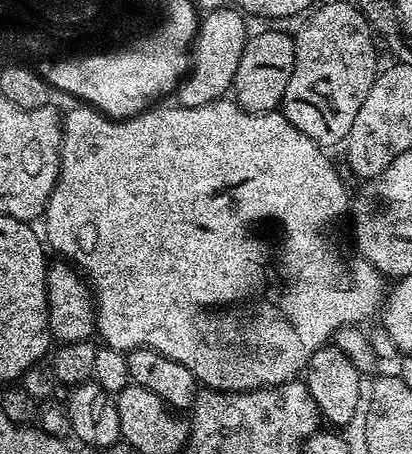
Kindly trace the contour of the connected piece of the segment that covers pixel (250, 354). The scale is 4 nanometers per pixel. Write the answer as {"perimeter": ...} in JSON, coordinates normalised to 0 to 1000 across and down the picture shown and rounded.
{"perimeter":[[[566,218],[515,222],[493,236],[444,236],[442,231],[417,236],[420,240],[364,236],[352,247],[335,249],[328,258],[301,262],[267,262],[223,236],[187,238],[197,240],[177,240],[167,251],[155,251],[148,269],[148,366],[143,368],[143,385],[138,388],[133,412],[124,421],[117,447],[109,449],[109,467],[104,471],[109,513],[104,504],[104,522],[114,533],[117,546],[126,555],[129,548],[138,555],[136,564],[141,568],[155,570],[165,581],[175,584],[216,621],[226,661],[235,674],[235,720],[231,733],[238,744],[248,742],[243,749],[252,758],[296,773],[374,769],[396,782],[405,782],[405,791],[425,791],[425,800],[444,800],[444,808],[454,808],[454,817],[464,817],[464,826],[476,830],[490,850],[524,857],[532,866],[602,866],[609,857],[655,857],[660,848],[684,848],[699,839],[723,837],[738,824],[755,782],[765,782],[765,773],[774,773],[784,762],[801,758],[813,729],[820,729],[823,720],[835,716],[874,718],[893,698],[913,700],[917,696],[920,683],[930,672],[930,656],[939,645],[937,612],[927,610],[925,601],[886,566],[852,553],[842,531],[842,542],[837,542],[837,531],[828,524],[828,487],[833,496],[847,465],[850,419],[837,419],[837,399],[818,383],[816,368],[799,357],[799,346],[789,339],[796,335],[772,319],[769,313],[757,311],[752,302],[735,297],[735,289],[726,289],[714,280],[697,264],[689,247],[602,249]]]}

